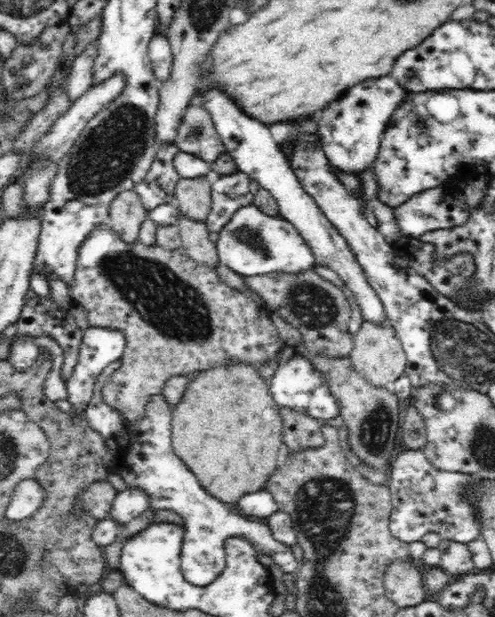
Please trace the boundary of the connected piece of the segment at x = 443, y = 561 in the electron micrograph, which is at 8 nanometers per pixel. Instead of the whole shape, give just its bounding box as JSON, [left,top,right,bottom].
[438,539,475,575]

